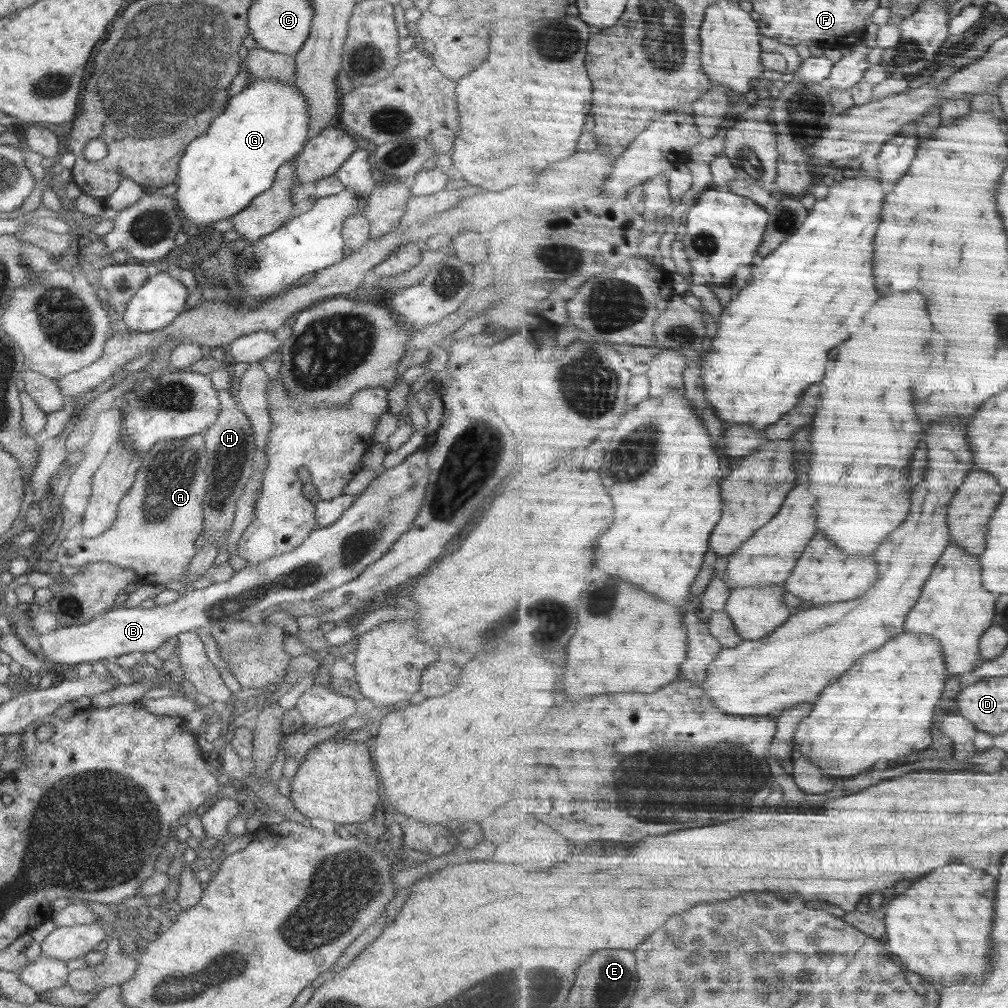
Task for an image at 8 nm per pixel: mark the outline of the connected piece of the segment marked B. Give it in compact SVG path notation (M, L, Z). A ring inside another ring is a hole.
M422 447L407 456L401 464L386 469L359 496L355 497L348 510L345 510L334 524L315 528L308 533L304 542L292 551L272 556L262 563L248 563L244 569L235 572L228 581L214 582L196 591L184 591L178 600L170 604L155 604L148 609L141 606L127 608L118 605L86 624L60 627L48 633L37 633L35 640L39 655L46 654L46 658L53 659L54 663L65 667L82 664L82 662L93 664L106 658L130 653L146 653L152 656L158 647L168 641L168 638L178 636L180 633L195 631L202 627L208 628L214 623L236 623L238 620L262 617L271 611L275 604L290 607L296 601L320 598L324 592L354 580L369 564L386 554L402 533L410 532L414 519L422 507L429 484L428 455L430 454Z

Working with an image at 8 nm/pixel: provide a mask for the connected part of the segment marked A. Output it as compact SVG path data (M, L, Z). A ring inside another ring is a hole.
M203 433L184 439L156 442L142 458L142 466L136 474L136 482L130 492L120 500L118 512L110 528L96 538L66 538L62 541L53 561L57 568L78 566L96 561L106 561L132 568L136 572L136 584L157 584L172 581L183 582L188 566L197 553L201 532L204 531L203 500L207 492L207 460Z

